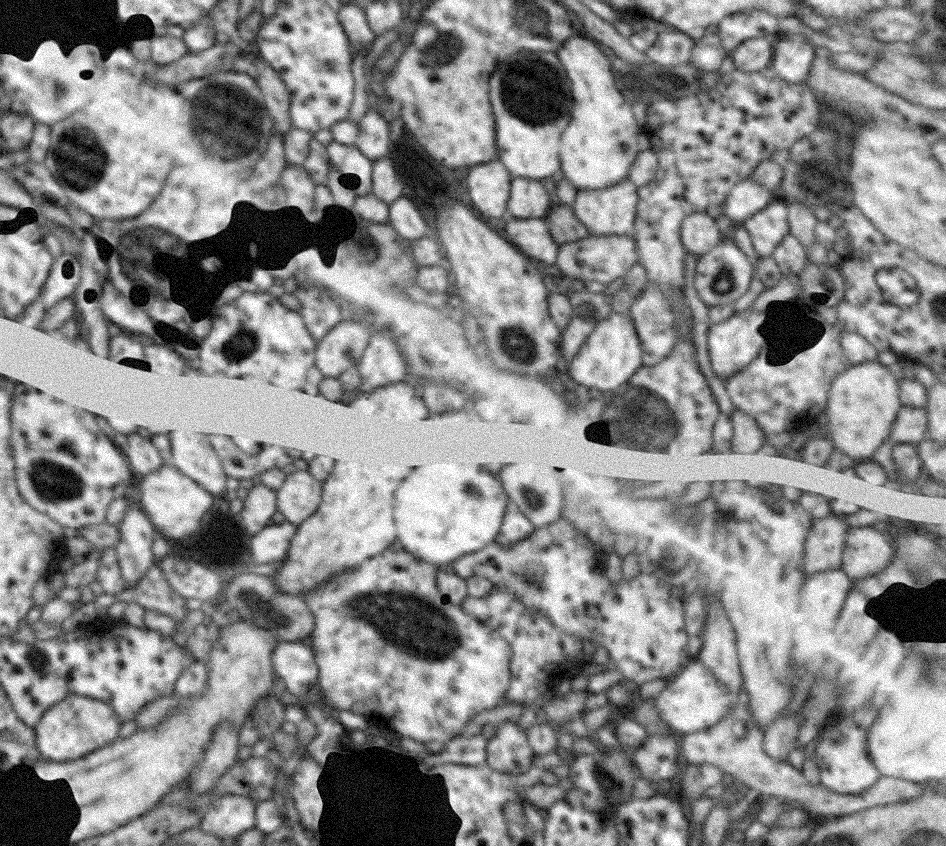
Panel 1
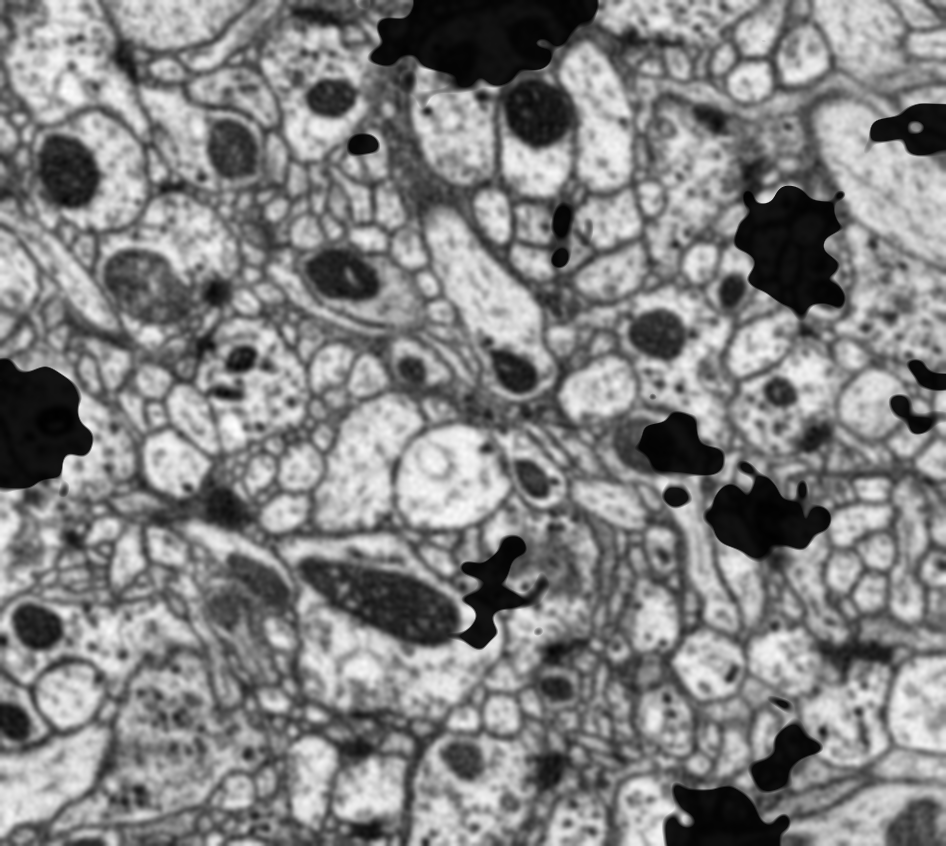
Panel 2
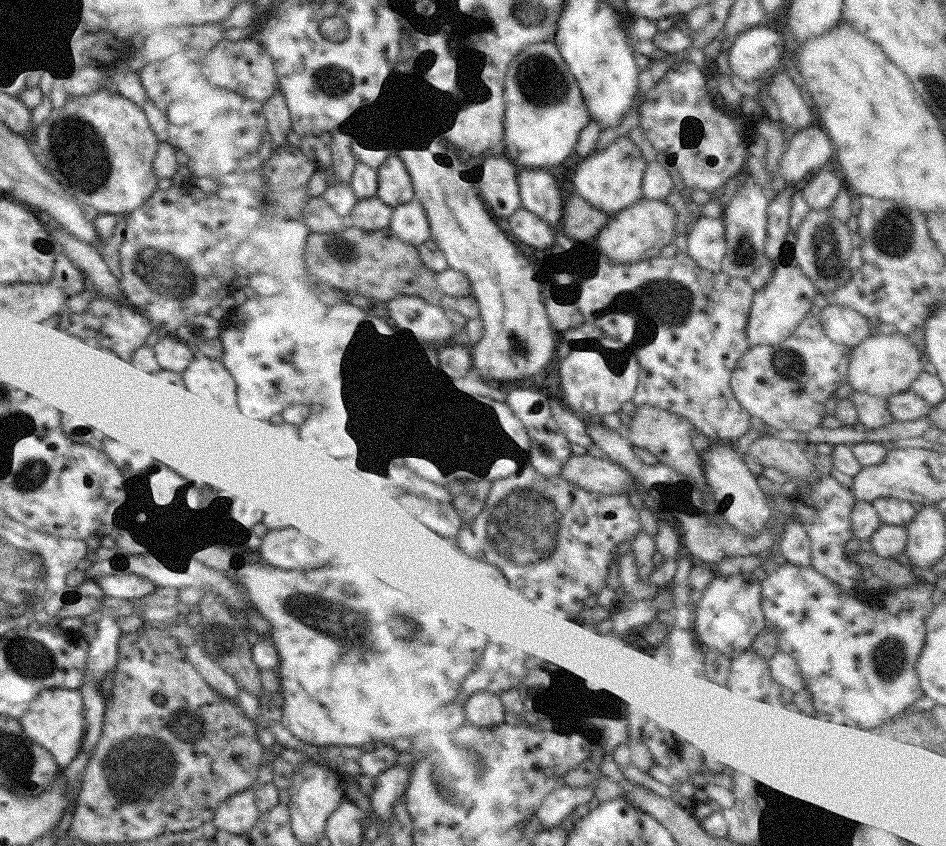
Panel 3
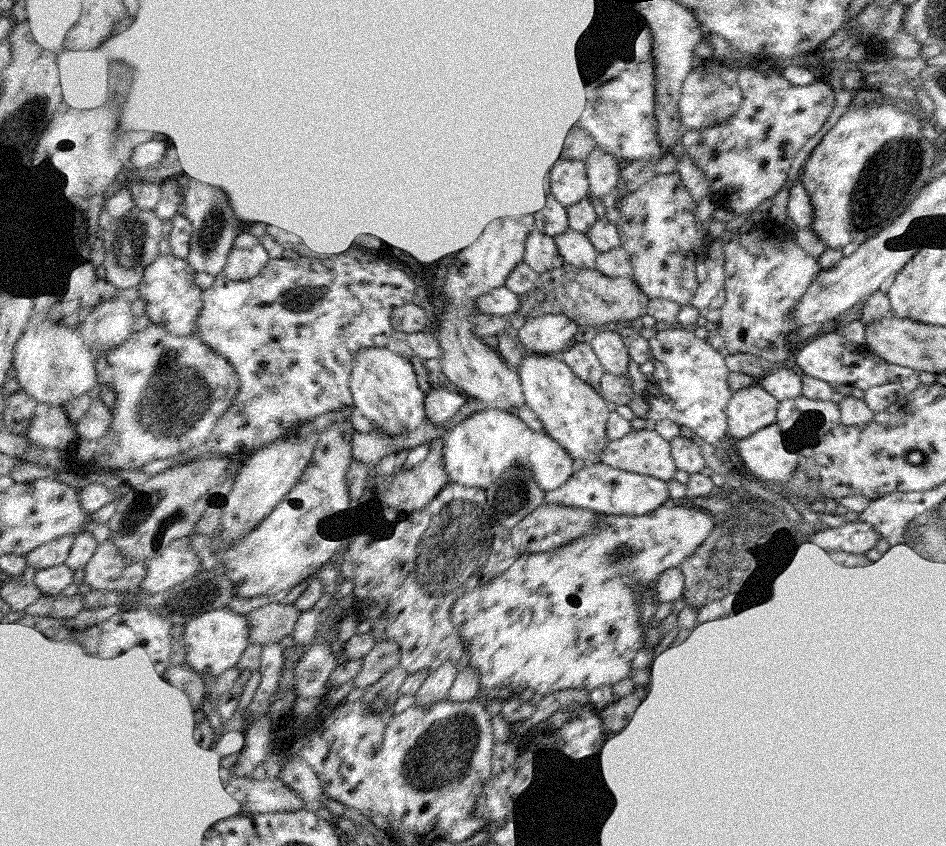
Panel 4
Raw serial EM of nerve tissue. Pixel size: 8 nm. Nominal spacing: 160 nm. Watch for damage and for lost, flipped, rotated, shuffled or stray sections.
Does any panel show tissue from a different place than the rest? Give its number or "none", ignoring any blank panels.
none

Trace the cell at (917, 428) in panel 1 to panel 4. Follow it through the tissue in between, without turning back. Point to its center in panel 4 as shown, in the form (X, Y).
(48, 426)

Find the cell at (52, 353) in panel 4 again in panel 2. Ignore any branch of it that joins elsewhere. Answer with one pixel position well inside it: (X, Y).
(876, 403)

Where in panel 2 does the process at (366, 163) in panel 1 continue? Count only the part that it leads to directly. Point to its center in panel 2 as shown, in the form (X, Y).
(360, 194)

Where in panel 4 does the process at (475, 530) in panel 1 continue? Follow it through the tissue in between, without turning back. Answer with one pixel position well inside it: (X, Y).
(481, 449)

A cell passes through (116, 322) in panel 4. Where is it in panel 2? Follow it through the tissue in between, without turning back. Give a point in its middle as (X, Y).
(848, 353)

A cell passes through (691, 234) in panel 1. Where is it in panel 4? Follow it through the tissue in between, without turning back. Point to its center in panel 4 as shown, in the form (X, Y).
(248, 256)

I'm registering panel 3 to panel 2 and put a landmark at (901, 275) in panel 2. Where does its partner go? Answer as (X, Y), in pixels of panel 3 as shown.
(906, 251)

